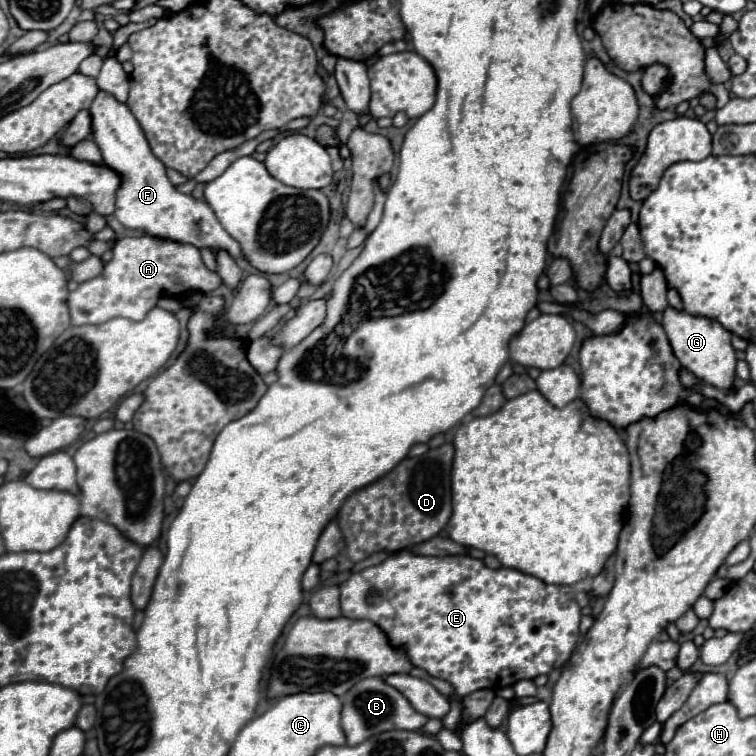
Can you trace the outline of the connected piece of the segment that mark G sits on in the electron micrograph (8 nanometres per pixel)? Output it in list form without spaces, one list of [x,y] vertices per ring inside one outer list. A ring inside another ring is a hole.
[[[668,306],[662,312],[662,326],[672,342],[676,358],[682,362],[686,370],[690,370],[702,382],[716,386],[720,390],[730,390],[734,384],[734,370],[736,370],[736,350],[730,344],[732,334],[718,322],[706,316],[692,316],[684,310],[676,310]]]

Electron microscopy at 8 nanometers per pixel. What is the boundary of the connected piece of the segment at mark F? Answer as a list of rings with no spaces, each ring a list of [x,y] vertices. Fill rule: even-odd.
[[[98,92],[90,106],[92,114],[92,136],[98,144],[104,162],[112,166],[112,170],[120,170],[124,182],[116,192],[116,212],[114,216],[132,230],[142,230],[148,236],[192,244],[198,250],[208,248],[214,254],[226,250],[232,258],[242,258],[238,242],[220,226],[214,210],[194,196],[178,192],[166,176],[166,166],[154,158],[146,136],[132,116],[130,108],[118,102],[108,92]]]

